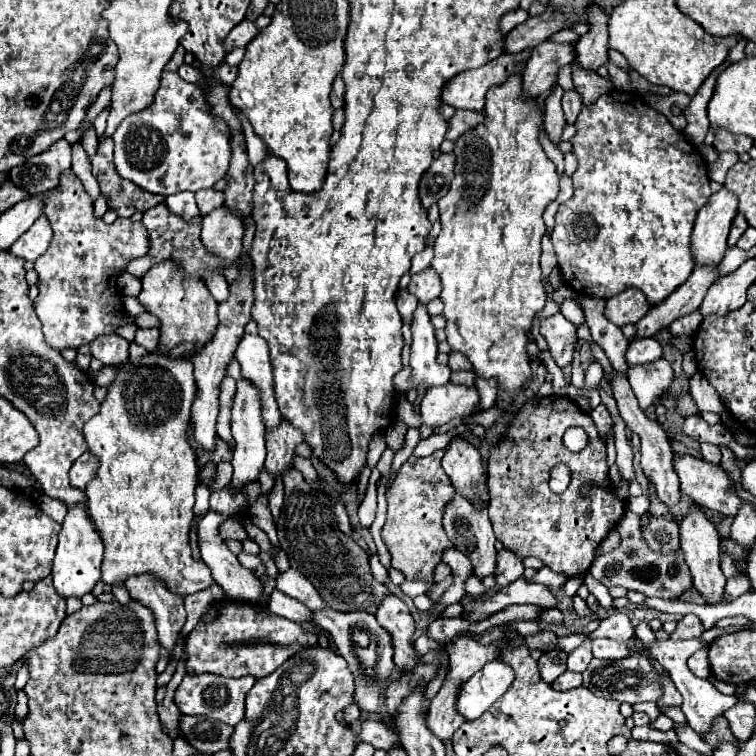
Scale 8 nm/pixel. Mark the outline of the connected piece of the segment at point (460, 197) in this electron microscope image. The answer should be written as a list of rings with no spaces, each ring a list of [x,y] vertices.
[[[521,73],[513,75],[507,79],[507,83],[499,85],[499,87],[491,87],[491,91],[487,91],[487,105],[483,109],[483,113],[487,115],[485,123],[481,123],[477,129],[467,131],[465,135],[461,135],[455,141],[455,155],[457,155],[457,167],[455,167],[455,179],[451,183],[451,189],[445,197],[439,199],[439,213],[441,213],[441,233],[435,239],[435,257],[431,267],[439,273],[441,283],[443,283],[443,291],[441,291],[441,301],[445,305],[443,309],[443,317],[447,321],[445,333],[447,333],[447,343],[451,345],[453,351],[463,353],[469,363],[473,365],[473,371],[483,377],[483,379],[495,379],[497,381],[497,389],[505,391],[505,393],[517,393],[525,387],[525,383],[531,379],[531,357],[527,353],[527,343],[529,343],[529,333],[527,329],[531,329],[535,315],[545,307],[547,301],[547,291],[545,291],[545,283],[541,277],[541,265],[539,265],[539,257],[541,257],[541,235],[545,233],[545,223],[543,223],[543,211],[547,207],[549,201],[553,201],[559,193],[559,175],[555,169],[555,163],[545,155],[543,147],[539,145],[539,127],[543,125],[543,109],[537,109],[535,99],[521,99]]]

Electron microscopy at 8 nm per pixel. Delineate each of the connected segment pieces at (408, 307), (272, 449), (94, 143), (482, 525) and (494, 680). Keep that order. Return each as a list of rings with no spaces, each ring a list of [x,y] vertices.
[[[407,289],[399,291],[399,295],[397,295],[397,309],[399,309],[399,313],[401,313],[401,319],[403,319],[407,325],[411,325],[411,321],[413,321],[413,311],[417,309],[417,305],[419,305],[419,301],[417,301]]]
[[[285,421],[275,431],[267,433],[265,439],[267,439],[267,459],[265,459],[267,473],[277,477],[291,471],[295,447],[305,441],[303,431],[295,429],[289,421]]]
[[[91,127],[91,129],[87,131],[85,135],[83,135],[81,144],[83,148],[85,149],[85,151],[87,152],[88,157],[92,158],[94,154],[96,153],[96,150],[99,145],[94,127]]]
[[[455,491],[453,499],[445,505],[443,511],[443,529],[451,539],[451,543],[471,559],[477,577],[495,573],[495,535],[491,529],[487,507],[477,507],[471,499],[463,497],[461,491]]]
[[[491,661],[457,691],[457,711],[467,719],[479,719],[513,683],[513,669],[505,663]]]

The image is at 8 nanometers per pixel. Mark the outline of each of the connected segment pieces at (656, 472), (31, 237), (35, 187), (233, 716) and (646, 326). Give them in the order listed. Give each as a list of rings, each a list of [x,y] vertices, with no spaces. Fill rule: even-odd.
[[[615,371],[615,379],[611,381],[611,387],[613,387],[613,397],[617,401],[617,407],[619,407],[619,413],[627,425],[629,431],[637,433],[641,437],[641,467],[647,475],[647,479],[651,479],[655,483],[655,489],[657,489],[657,497],[667,505],[667,507],[673,507],[679,499],[679,479],[673,471],[673,465],[671,465],[671,445],[669,445],[669,439],[663,431],[663,427],[657,423],[657,421],[651,421],[645,411],[637,405],[637,399],[627,383],[627,377],[619,371]]]
[[[41,215],[29,231],[25,231],[13,245],[11,245],[11,253],[17,257],[23,257],[27,261],[35,261],[39,259],[39,255],[43,255],[51,243],[53,231],[47,223],[47,217]]]
[[[59,139],[47,151],[13,167],[9,175],[19,189],[39,193],[55,187],[59,183],[59,175],[67,169],[71,169],[71,143],[67,139]]]
[[[185,675],[175,691],[175,705],[183,715],[205,715],[227,725],[237,725],[245,715],[245,693],[257,679],[223,679],[223,675]]]
[[[695,267],[693,273],[689,275],[689,279],[679,289],[675,289],[661,303],[653,305],[649,309],[649,313],[635,325],[637,333],[633,339],[653,337],[667,325],[671,325],[675,319],[681,319],[681,317],[697,311],[707,289],[713,285],[715,279],[717,279],[715,267]]]

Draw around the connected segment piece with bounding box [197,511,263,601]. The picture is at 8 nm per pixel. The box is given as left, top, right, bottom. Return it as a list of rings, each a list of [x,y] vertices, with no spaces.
[[[207,511],[205,517],[199,519],[197,523],[197,543],[201,549],[201,559],[205,561],[205,565],[211,569],[213,579],[217,581],[217,585],[227,593],[229,599],[237,599],[237,601],[253,601],[253,599],[261,599],[263,593],[263,585],[261,581],[255,577],[253,571],[245,569],[237,557],[227,549],[227,543],[219,537],[219,525],[223,523],[223,517],[217,515],[215,511]]]

